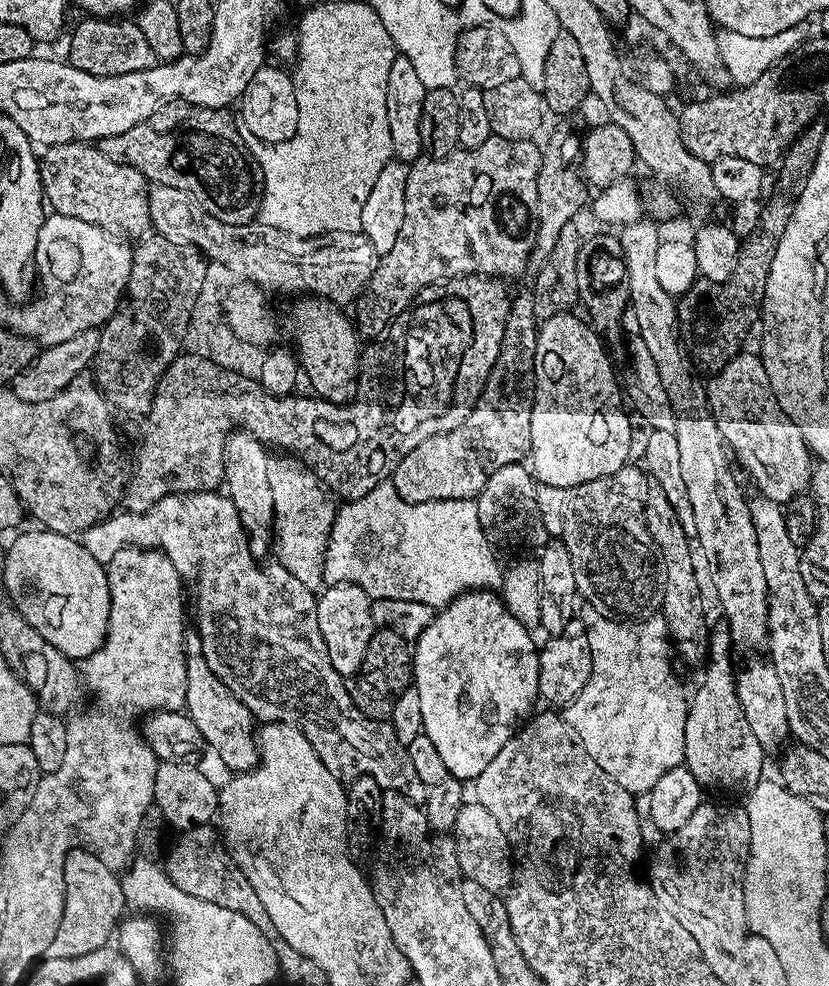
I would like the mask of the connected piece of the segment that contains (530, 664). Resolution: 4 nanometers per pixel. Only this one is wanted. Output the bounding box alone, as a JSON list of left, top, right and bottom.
[412,590,540,782]

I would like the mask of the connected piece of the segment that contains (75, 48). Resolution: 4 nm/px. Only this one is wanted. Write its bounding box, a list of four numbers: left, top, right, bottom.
[67,16,158,76]

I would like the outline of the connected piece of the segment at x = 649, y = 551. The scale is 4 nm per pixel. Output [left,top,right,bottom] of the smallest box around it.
[560,464,666,619]

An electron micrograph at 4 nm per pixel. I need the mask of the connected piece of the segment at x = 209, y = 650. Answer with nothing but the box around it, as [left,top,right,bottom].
[78,490,428,805]

